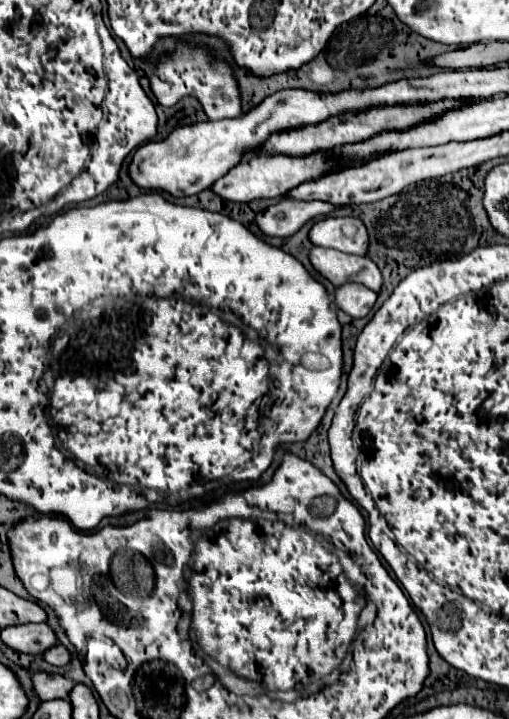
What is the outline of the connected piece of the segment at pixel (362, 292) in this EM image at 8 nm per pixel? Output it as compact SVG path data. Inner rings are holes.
M347 283L337 289L335 303L351 317L367 317L377 301L377 293L369 291L365 285Z

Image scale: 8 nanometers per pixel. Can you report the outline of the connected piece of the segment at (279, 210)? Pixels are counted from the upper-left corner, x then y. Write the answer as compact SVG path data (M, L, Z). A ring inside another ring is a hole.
M283 197L279 203L257 215L257 225L269 237L289 237L313 217L327 215L335 209L339 207L325 201L297 201Z

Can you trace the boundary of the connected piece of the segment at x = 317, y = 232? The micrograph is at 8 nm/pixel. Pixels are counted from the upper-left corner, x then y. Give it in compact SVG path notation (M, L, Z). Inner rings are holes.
M327 217L317 221L309 231L309 239L313 245L353 255L367 255L369 249L369 231L357 217Z

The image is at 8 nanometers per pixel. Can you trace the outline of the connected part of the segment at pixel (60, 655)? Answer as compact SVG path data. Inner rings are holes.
M55 645L55 647L47 649L43 657L45 657L47 663L51 663L55 667L63 667L63 665L71 663L71 653L65 647L61 647L61 645Z

